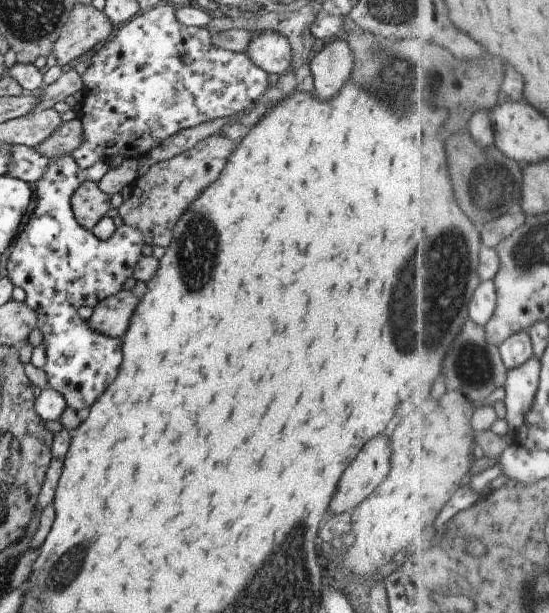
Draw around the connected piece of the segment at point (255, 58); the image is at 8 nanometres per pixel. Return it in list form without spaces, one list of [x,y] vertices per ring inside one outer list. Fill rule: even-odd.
[[[271,29],[251,32],[251,41],[244,53],[265,74],[280,76],[291,67],[291,49],[287,39]]]

